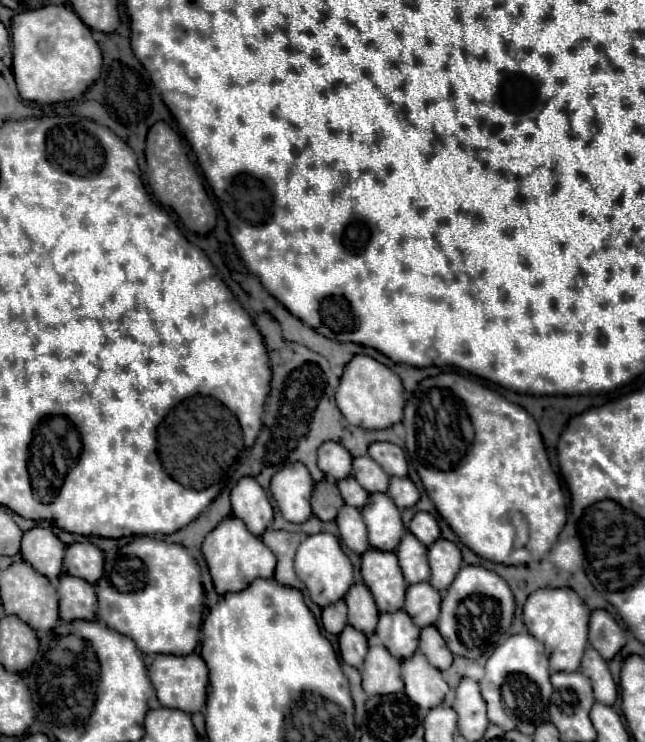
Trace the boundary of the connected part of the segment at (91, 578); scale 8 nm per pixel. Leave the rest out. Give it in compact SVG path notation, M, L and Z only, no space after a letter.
M90 542L70 544L64 556L64 570L76 578L96 584L104 574L104 553Z

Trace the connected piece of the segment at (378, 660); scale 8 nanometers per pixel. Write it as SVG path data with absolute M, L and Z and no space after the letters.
M372 642L362 668L362 686L368 696L396 694L404 690L400 678L400 660L392 658L380 642Z

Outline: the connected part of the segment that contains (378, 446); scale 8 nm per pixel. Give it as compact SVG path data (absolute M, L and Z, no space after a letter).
M374 442L368 454L376 462L380 462L380 466L384 466L384 470L390 476L400 476L400 478L408 476L408 464L400 446L390 444L390 442Z

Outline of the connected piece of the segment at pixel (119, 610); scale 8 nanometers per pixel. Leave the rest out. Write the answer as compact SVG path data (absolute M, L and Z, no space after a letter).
M148 536L128 542L126 546L122 546L120 552L142 560L146 568L144 570L146 584L136 592L100 594L100 598L104 600L102 604L106 606L98 606L98 618L104 620L110 630L116 630L132 638L142 654L190 654L198 644L198 632L202 626L202 610L204 610L204 590L200 582L200 566L196 564L196 560L190 556L190 552L184 546L168 544L164 540L156 540Z

